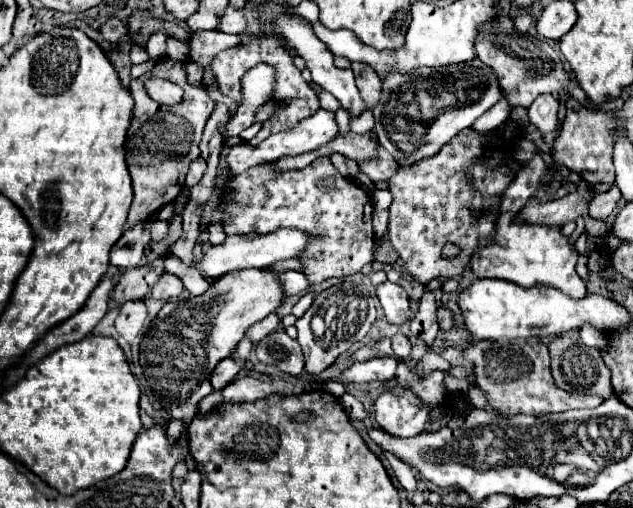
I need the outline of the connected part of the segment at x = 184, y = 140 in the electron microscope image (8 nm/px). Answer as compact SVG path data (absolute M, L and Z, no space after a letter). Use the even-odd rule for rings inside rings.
M168 56L160 58L150 74L144 78L136 78L130 84L130 92L134 96L134 116L132 126L126 138L126 162L132 176L134 186L134 202L130 206L126 228L134 226L138 220L146 220L150 214L160 210L162 206L174 202L184 190L184 178L192 160L200 156L200 140L204 126L210 116L210 108L204 102L194 102L194 96L188 96L188 80L186 80L186 64L180 60L172 60ZM158 76L164 80L172 80L184 88L186 96L178 106L156 106L154 100L144 90L144 78Z

